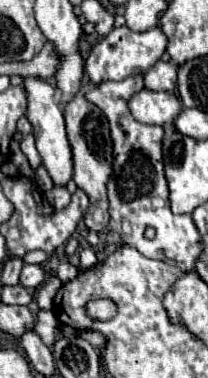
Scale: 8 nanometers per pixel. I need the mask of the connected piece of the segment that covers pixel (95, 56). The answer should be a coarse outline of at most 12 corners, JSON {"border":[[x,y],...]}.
{"border":[[114,28],[88,54],[92,84],[144,74],[166,50],[160,28]]}

